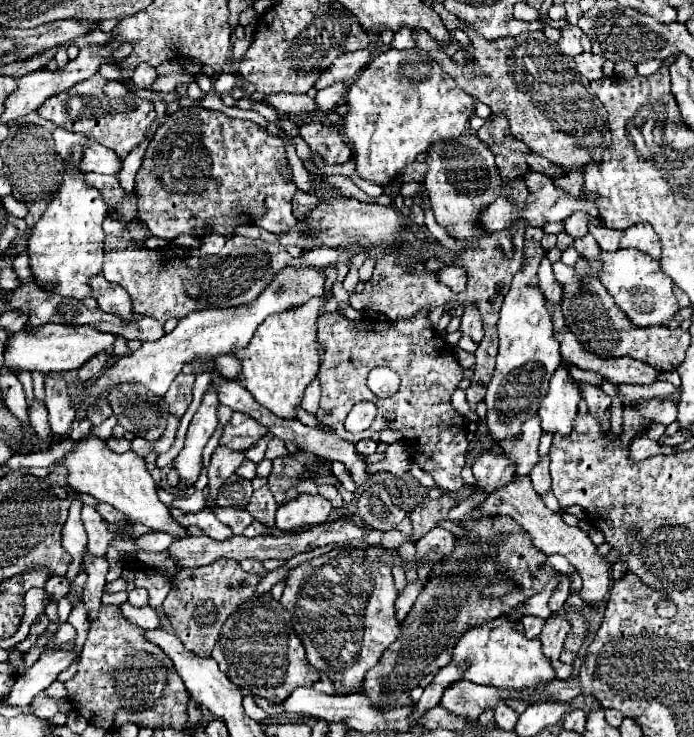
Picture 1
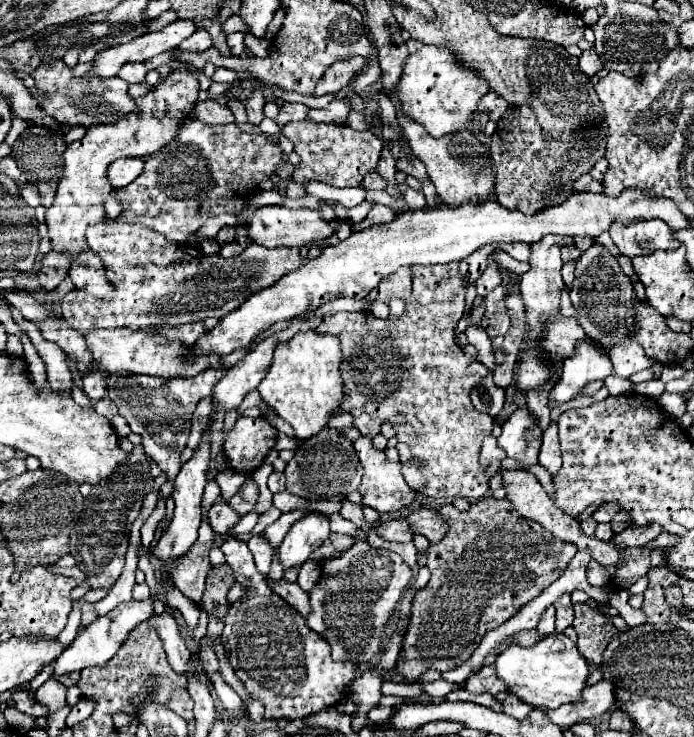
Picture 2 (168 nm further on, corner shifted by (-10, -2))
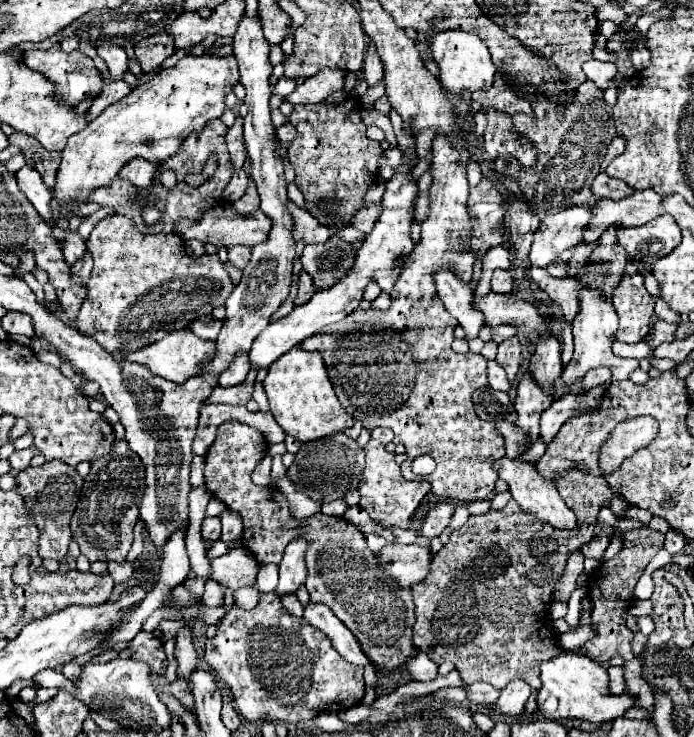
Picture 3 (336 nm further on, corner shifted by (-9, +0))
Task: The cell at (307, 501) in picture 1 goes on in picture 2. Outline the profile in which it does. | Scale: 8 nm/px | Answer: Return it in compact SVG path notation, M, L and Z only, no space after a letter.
M307 514L299 522L295 522L281 546L277 548L283 570L307 562L309 556L329 538L329 534L329 520L321 514Z

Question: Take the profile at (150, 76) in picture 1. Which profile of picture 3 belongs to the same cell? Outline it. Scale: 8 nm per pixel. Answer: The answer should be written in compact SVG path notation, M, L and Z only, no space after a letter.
M116 44L98 46L98 56L108 64L108 72L112 80L122 80L122 76L128 72L128 56L122 46Z

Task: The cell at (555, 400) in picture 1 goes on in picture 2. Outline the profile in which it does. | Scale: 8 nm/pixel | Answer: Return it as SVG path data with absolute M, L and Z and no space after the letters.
M595 340L577 342L575 354L571 358L565 358L563 362L561 376L555 382L549 396L549 406L551 408L561 406L563 402L581 394L583 386L587 386L589 382L605 380L611 374L613 374L611 360L607 356L607 350L599 342Z

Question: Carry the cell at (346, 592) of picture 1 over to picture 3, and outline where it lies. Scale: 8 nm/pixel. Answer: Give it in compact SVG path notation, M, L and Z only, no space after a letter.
M386 544L378 554L378 566L384 570L400 588L412 588L430 570L432 552L418 544Z

